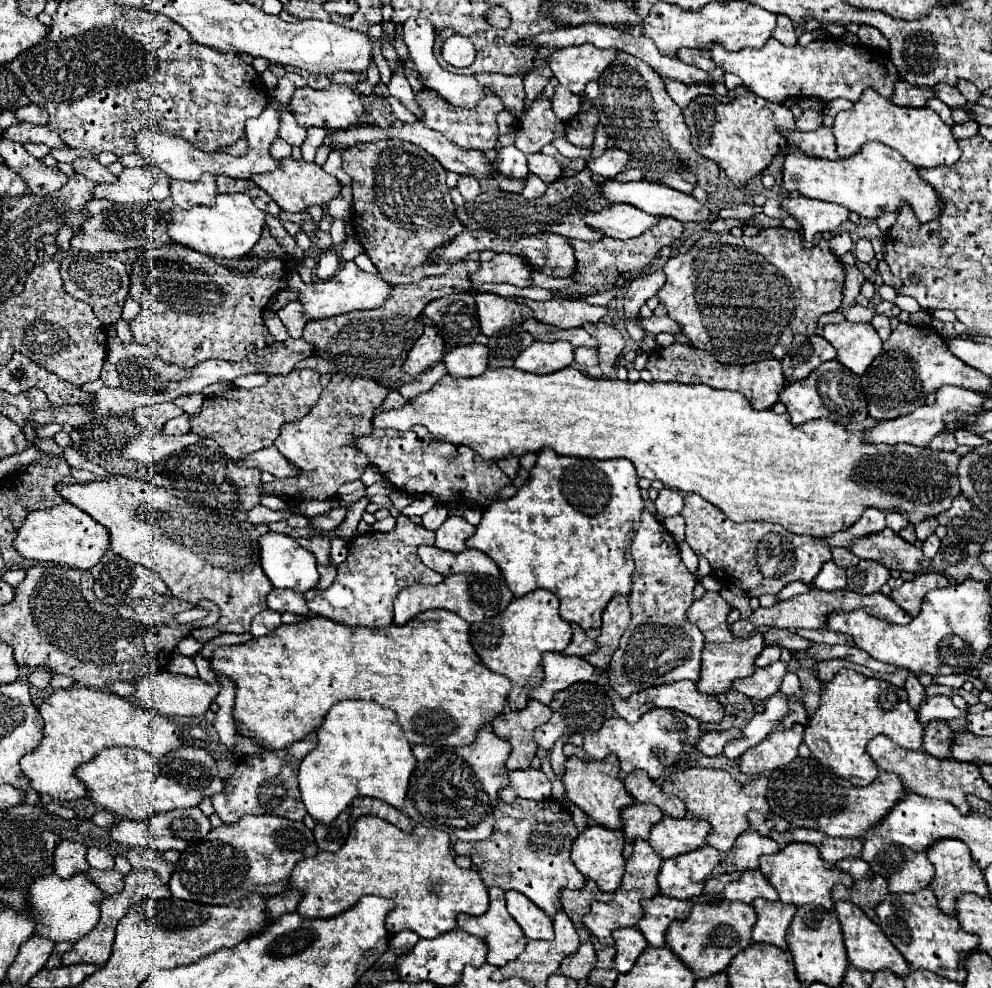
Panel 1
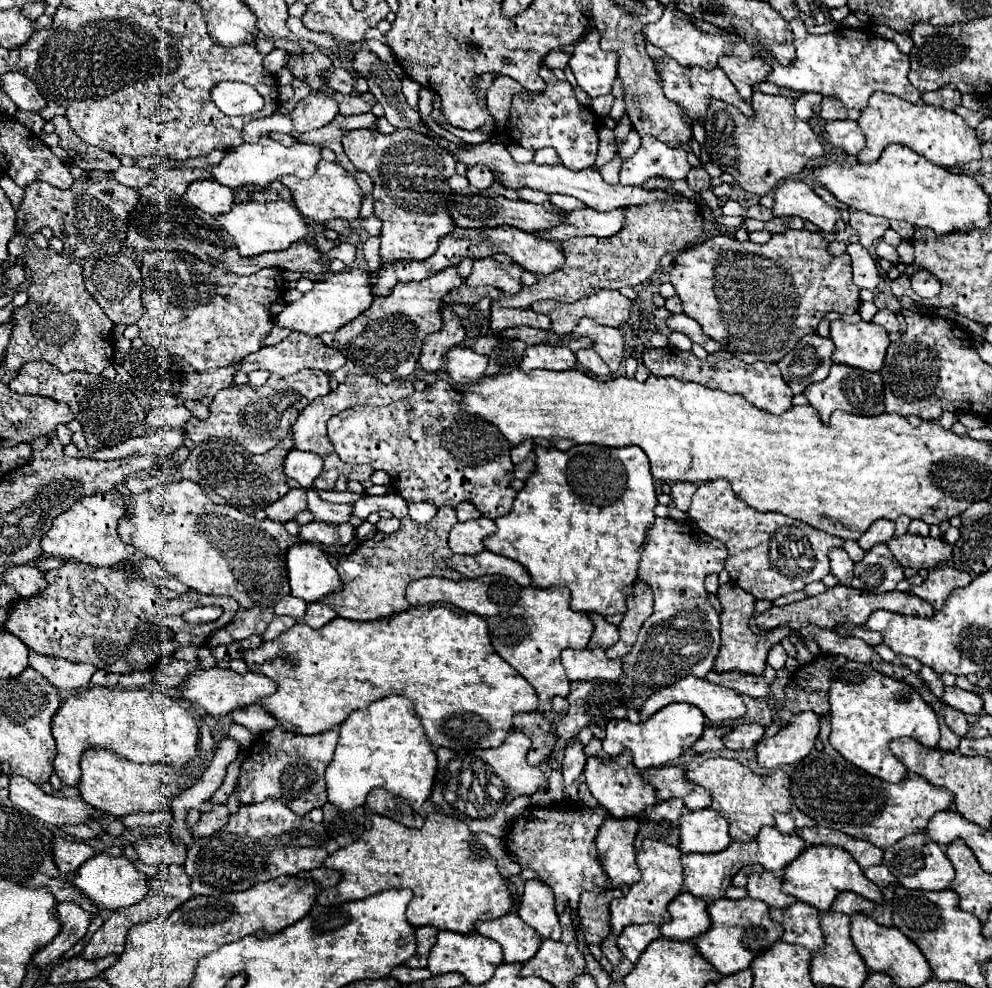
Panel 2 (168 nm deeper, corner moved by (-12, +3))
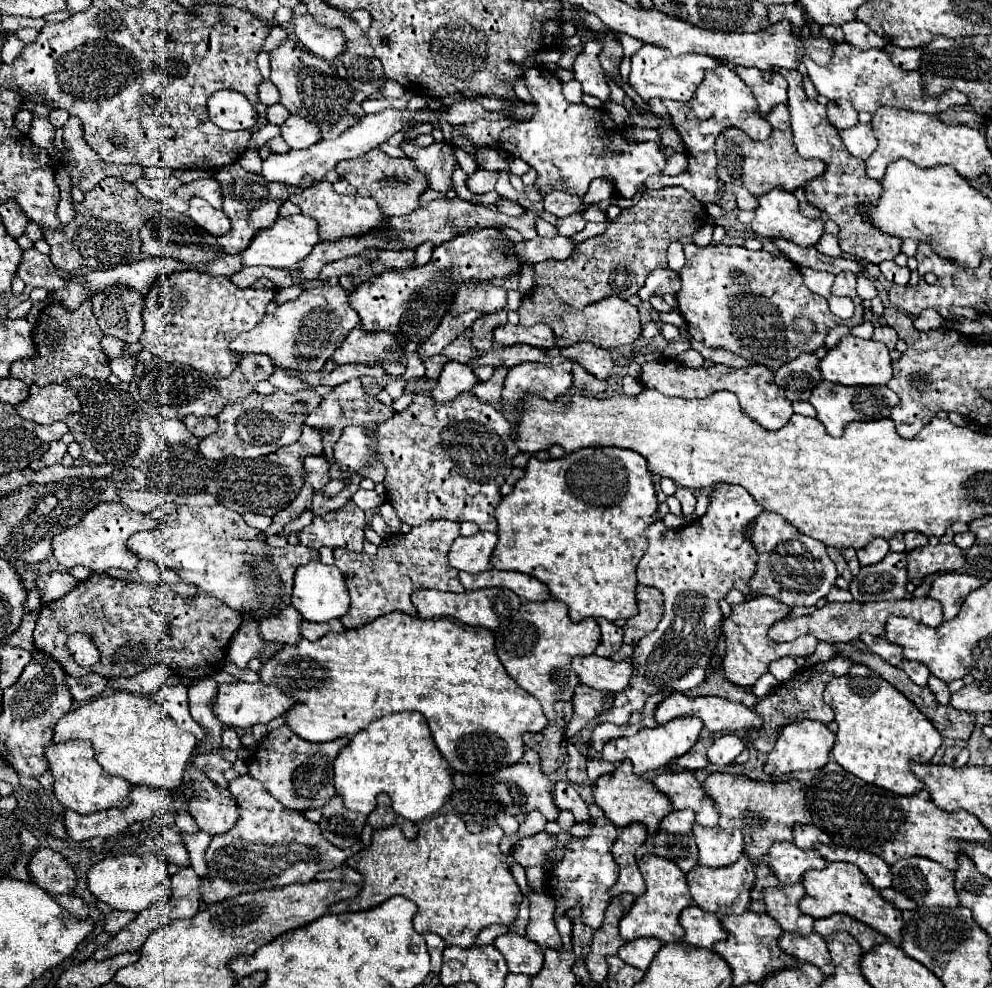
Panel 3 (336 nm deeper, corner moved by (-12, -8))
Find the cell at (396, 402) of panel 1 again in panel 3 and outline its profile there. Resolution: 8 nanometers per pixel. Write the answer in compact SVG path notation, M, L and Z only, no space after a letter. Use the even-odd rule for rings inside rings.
M473 393L457 395L447 403L439 403L429 395L419 395L407 409L395 413L387 425L379 423L373 437L363 429L363 425L345 427L333 449L335 463L341 471L365 469L369 467L367 459L375 459L385 465L387 473L383 485L403 523L415 527L433 519L451 519L457 523L473 521L481 531L493 533L497 533L495 509L503 499L499 487L505 483L505 475L511 473L511 459L517 453L519 449L511 439L509 421L501 415L501 411L489 403L481 403Z

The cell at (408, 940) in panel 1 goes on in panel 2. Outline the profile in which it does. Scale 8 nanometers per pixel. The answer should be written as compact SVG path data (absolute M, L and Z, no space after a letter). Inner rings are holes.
M423 926L423 928L417 928L415 930L415 936L417 936L417 954L419 956L429 956L431 948L435 946L435 940L437 940L437 928L435 926Z

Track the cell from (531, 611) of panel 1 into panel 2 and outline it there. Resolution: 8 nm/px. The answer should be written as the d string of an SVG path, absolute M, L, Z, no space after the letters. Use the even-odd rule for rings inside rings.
M535 588L521 590L521 600L507 612L487 618L491 644L495 652L511 664L539 694L539 712L551 710L553 696L569 694L567 672L559 660L563 648L587 648L593 634L593 624L587 612L573 612L569 608L567 588Z

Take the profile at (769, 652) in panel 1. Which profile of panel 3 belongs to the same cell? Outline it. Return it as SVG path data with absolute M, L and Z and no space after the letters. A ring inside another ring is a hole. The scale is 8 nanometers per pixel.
M783 657L783 659L777 659L777 661L769 663L769 673L781 683L791 679L795 675L795 671L797 671L797 665L791 657Z

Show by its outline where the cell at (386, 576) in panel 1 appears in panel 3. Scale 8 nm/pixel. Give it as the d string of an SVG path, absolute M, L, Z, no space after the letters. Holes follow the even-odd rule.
M437 519L413 527L409 533L389 535L387 539L383 539L375 555L335 549L335 565L341 569L351 595L349 611L341 617L345 629L357 629L393 611L401 611L415 617L417 611L411 605L409 597L417 589L431 587L439 591L463 593L465 587L459 583L457 571L447 561L449 547L457 537L459 537L459 523Z

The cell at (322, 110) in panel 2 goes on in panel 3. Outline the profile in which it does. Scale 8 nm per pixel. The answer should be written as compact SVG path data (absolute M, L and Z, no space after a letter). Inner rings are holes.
M289 115L289 119L281 125L281 137L291 149L307 149L323 139L321 129L301 115Z

